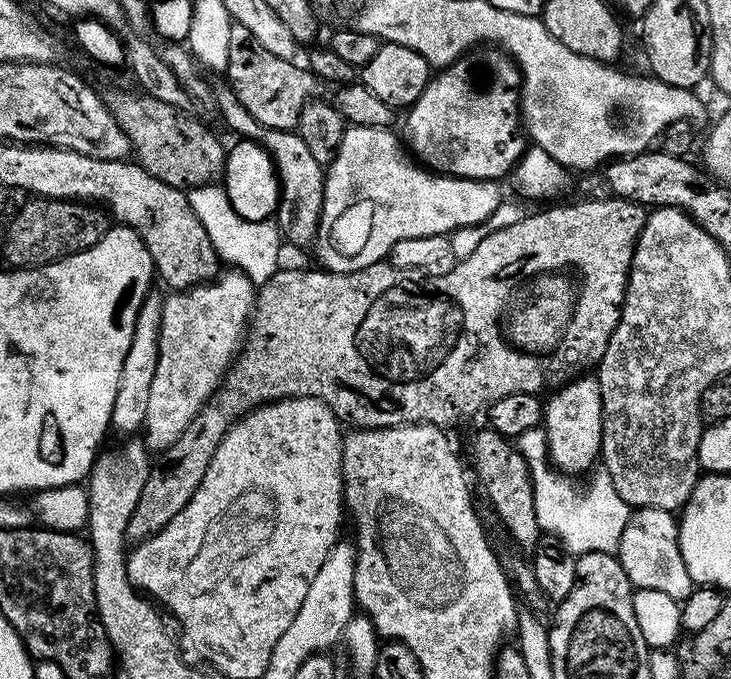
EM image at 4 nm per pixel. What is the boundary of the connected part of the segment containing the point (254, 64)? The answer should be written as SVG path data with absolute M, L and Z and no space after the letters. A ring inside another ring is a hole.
M233 23L226 69L229 80L227 83L242 102L242 106L246 106L246 110L254 114L256 121L266 128L295 129L304 104L310 100L309 73L307 71L304 73L295 66L296 64L291 60L283 60L275 54L270 54L245 26Z

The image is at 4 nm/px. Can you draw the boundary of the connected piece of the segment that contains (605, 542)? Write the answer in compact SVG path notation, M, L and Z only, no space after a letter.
M543 427L531 428L529 432L523 437L522 443L524 443L524 448L522 447L522 455L524 461L528 463L528 470L532 478L532 483L534 485L532 489L532 494L534 496L534 506L536 507L536 513L538 514L538 526L540 527L541 533L548 534L548 532L553 532L555 539L559 541L563 547L567 548L569 552L575 554L576 556L581 556L587 552L611 552L615 553L620 546L620 538L622 536L622 530L626 526L628 517L630 515L630 505L625 502L622 498L618 498L618 490L614 490L614 482L610 482L607 472L600 470L597 471L598 474L592 480L592 485L589 486L588 492L579 492L574 485L571 484L571 479L565 478L553 465L550 463L548 458L548 439L544 436Z

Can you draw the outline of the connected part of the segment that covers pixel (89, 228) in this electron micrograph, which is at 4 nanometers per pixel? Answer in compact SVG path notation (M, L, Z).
M47 198L33 199L33 204L28 204L16 216L16 221L8 228L8 237L4 240L4 256L9 260L13 269L38 268L41 264L48 264L52 260L59 260L61 256L73 256L76 252L94 246L110 227L110 220L103 211L95 212L95 207L84 202L70 200L50 200Z

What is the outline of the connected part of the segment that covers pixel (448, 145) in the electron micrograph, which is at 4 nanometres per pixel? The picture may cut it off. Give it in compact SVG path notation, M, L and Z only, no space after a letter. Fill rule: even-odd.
M484 50L477 58L476 64L471 64L468 58L461 58L450 67L437 71L429 79L424 93L407 109L408 112L408 140L407 147L411 155L415 157L421 165L427 166L433 173L443 174L445 176L459 176L465 180L496 180L513 171L518 157L525 151L526 144L516 137L516 128L518 132L518 89L520 87L520 72L515 63L503 51Z

